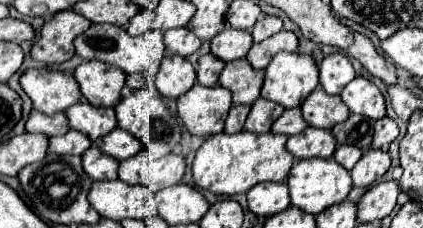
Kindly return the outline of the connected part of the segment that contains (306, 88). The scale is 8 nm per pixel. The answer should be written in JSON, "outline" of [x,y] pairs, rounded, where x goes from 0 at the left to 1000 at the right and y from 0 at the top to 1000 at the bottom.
{"outline":[[[660,228],[626,298],[617,421],[674,474],[712,465],[716,439],[754,377],[749,272],[735,246]]]}

